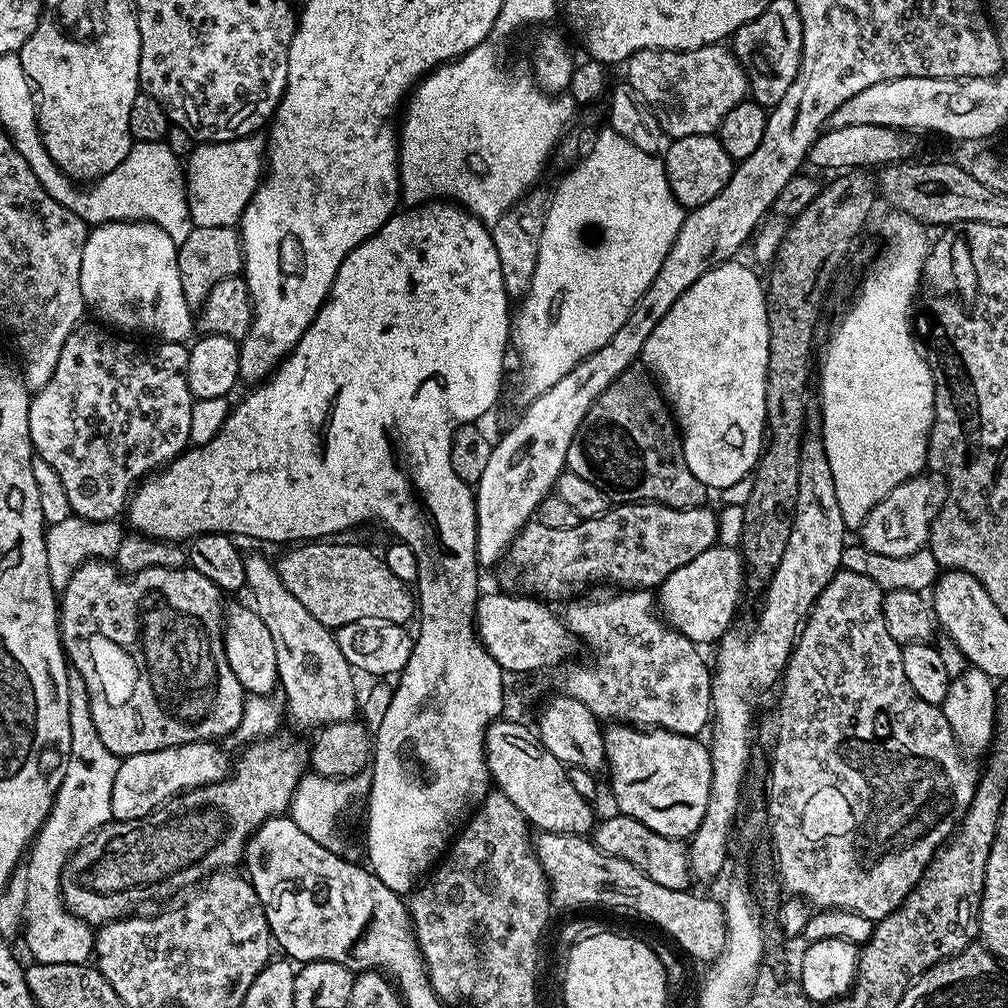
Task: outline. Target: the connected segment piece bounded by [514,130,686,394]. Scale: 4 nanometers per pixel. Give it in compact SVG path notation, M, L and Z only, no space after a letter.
M605 130L601 136L595 137L587 156L583 157L569 172L572 173L557 186L556 197L554 195L551 197L546 226L542 230L542 246L538 246L538 266L534 270L530 290L519 301L520 313L517 316L515 313L514 316L514 348L516 344L521 358L524 359L524 380L528 383L529 393L532 394L542 393L550 386L554 386L554 382L566 378L566 374L570 374L570 370L574 370L574 366L578 366L578 362L582 362L587 356L594 354L594 350L602 350L602 346L606 346L606 342L610 342L610 338L614 338L614 334L618 334L618 326L622 326L622 322L626 322L626 318L630 318L638 298L642 298L642 294L646 294L650 282L654 282L654 274L658 274L658 270L662 270L662 262L666 262L666 254L670 254L670 246L674 246L674 238L686 215L686 209L680 205L678 198L674 198L674 194L670 190L670 182L664 169L663 159L660 156L646 154L646 150L638 150L638 146L634 146L634 142L626 142L626 138L622 138L611 130Z

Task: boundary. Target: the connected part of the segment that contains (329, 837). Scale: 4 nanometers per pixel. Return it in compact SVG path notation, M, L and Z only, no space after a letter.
M369 766L354 777L322 776L313 772L301 777L290 805L290 818L304 834L313 838L314 842L326 846L332 852L341 853L344 848L344 838L338 828L342 815L353 804L354 800L367 795L373 784L373 770Z

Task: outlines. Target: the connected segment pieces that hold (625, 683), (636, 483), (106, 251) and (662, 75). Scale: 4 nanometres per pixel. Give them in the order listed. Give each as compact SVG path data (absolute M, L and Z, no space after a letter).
M624 590L619 594L620 596L600 596L597 600L584 600L585 598L576 598L567 605L568 608L562 612L562 619L567 624L568 629L572 631L572 635L584 640L588 643L588 648L592 651L592 656L596 659L596 664L576 664L573 663L568 673L564 676L564 688L562 688L563 695L572 696L578 702L582 702L582 706L586 706L594 715L596 719L601 722L619 722L629 726L643 726L650 728L664 728L668 732L677 732L683 736L701 735L700 731L707 729L710 724L710 717L712 715L712 672L710 671L710 664L704 661L704 656L701 649L690 638L686 638L682 633L677 632L675 628L668 627L667 623L658 615L658 604L654 599L653 593L648 590Z
M633 366L615 380L590 406L582 426L570 442L567 471L594 482L616 504L665 504L671 508L702 508L709 503L710 489L686 466L684 442L678 425L653 377L643 367Z
M148 220L114 221L95 225L89 231L86 246L82 250L80 285L85 305L91 311L93 308L102 319L109 320L104 322L121 333L139 334L141 337L155 338L169 344L184 344L192 328L194 332L194 312L186 302L186 294L182 294L182 282L178 279L177 247L166 230Z
M723 43L694 50L638 50L626 62L627 83L650 106L664 133L672 140L687 136L710 136L719 129L726 114L749 95L748 76L736 53Z

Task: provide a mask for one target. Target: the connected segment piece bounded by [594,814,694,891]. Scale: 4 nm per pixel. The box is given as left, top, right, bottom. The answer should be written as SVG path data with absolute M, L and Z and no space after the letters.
M623 814L608 816L599 821L594 829L594 843L606 855L625 859L631 866L637 867L646 877L666 886L669 890L682 891L693 883L692 867L688 861L688 844L684 840L675 840L658 834L642 822Z

